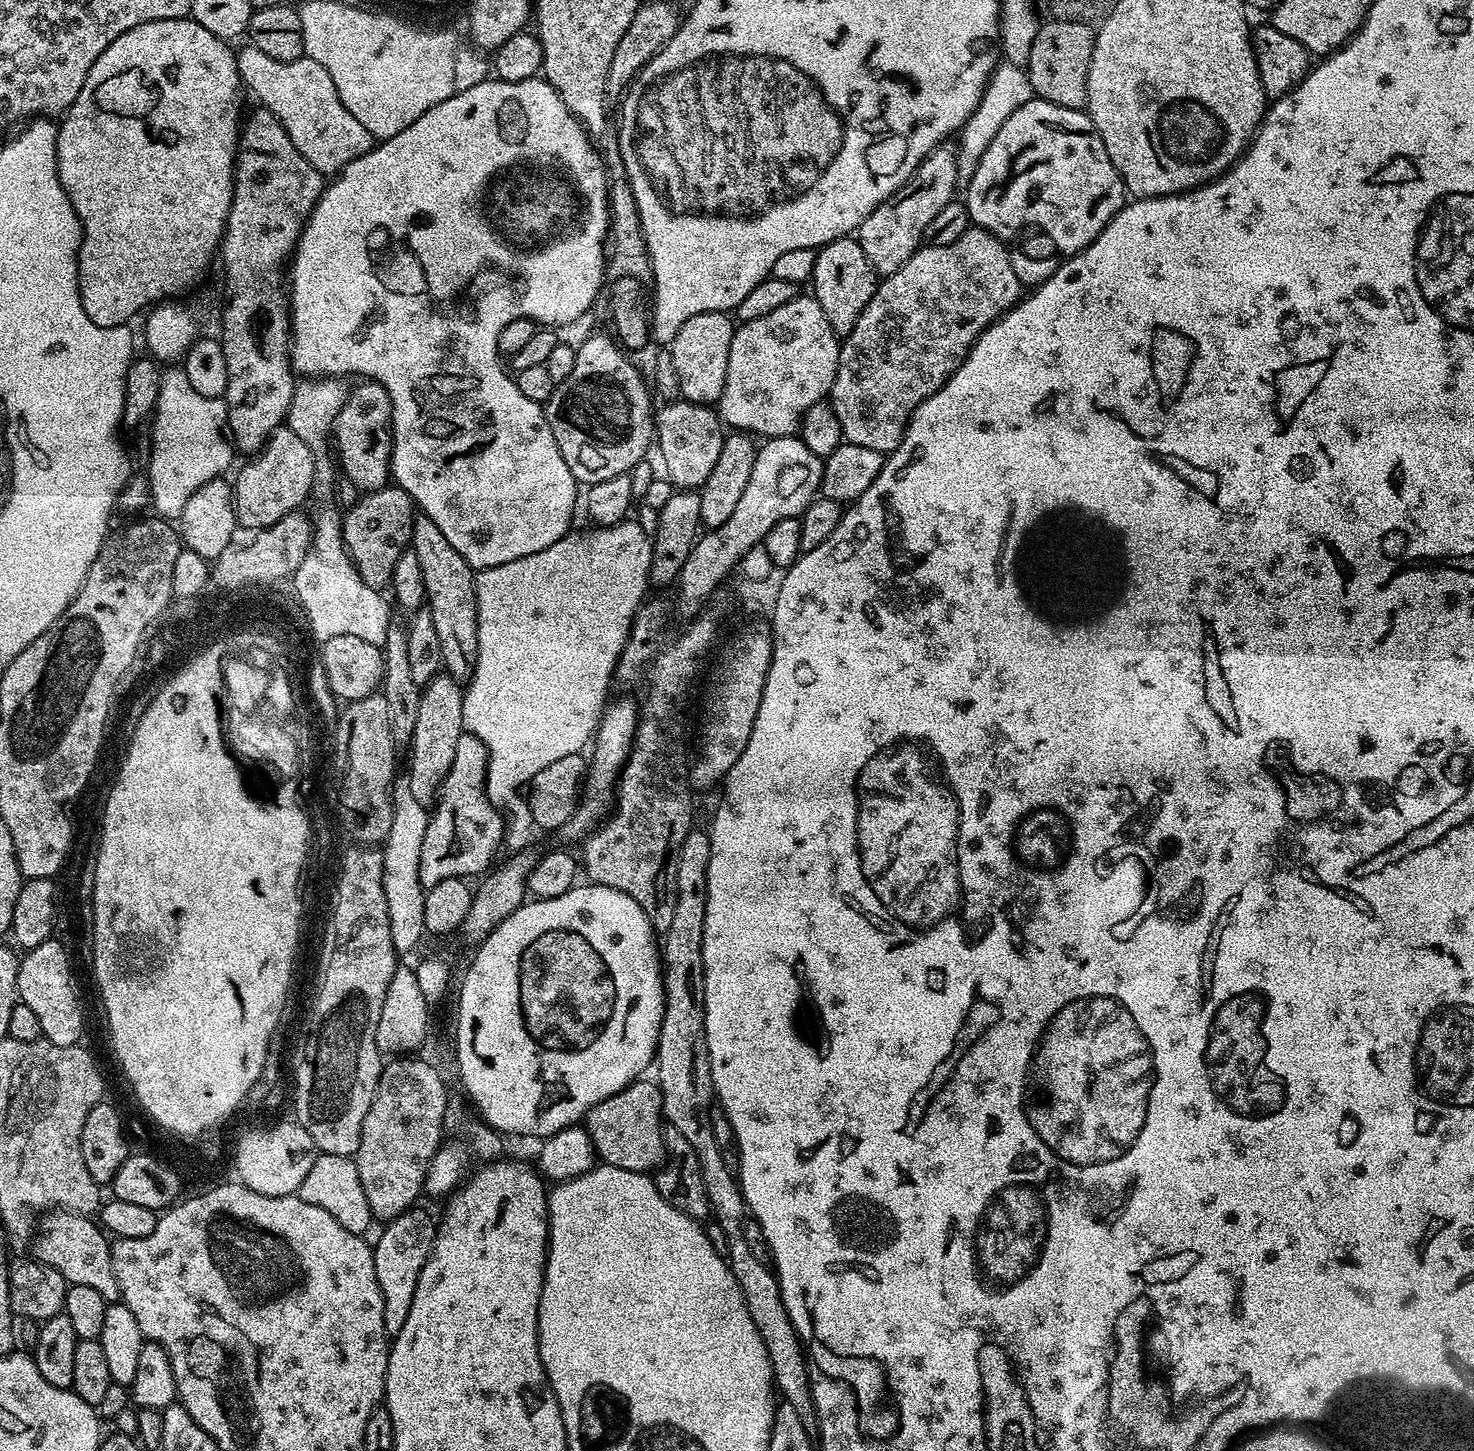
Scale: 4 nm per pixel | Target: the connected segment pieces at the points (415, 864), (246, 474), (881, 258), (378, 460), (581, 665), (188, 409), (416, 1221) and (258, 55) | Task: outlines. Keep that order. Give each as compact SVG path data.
M398 778L392 784L392 816L390 834L383 845L383 889L390 918L390 938L399 955L412 951L425 937L425 887L421 882L422 840L428 825L427 807L411 793L407 778Z
M286 426L275 428L264 447L249 460L252 461L242 465L234 479L236 523L241 529L268 528L286 518L286 514L297 511L314 489L317 457L313 456L310 446Z
M952 146L935 148L917 168L911 178L896 191L895 197L885 200L875 210L868 213L860 223L858 239L862 246L862 254L876 271L877 277L892 276L911 256L924 244L924 231L930 218L936 217L957 195L958 166L956 165L956 150Z
M365 379L344 397L344 405L336 415L334 452L340 455L338 468L361 493L377 492L389 483L392 475L392 403L386 386L376 380Z
M635 518L623 520L621 524L615 524L613 528L600 528L592 530L596 532L569 531L554 546L546 550L538 550L538 554L526 554L526 558L514 558L514 562L506 562L502 566L493 568L481 568L475 573L476 581L476 667L473 668L470 679L467 681L462 702L462 722L464 731L469 736L478 738L482 746L488 751L488 771L486 773L486 791L488 801L499 808L506 817L504 829L505 849L515 854L531 849L532 832L534 825L532 815L528 809L528 801L522 795L522 789L531 785L534 774L538 770L546 770L550 762L558 762L566 754L581 754L589 747L596 731L596 725L600 723L600 713L606 707L608 683L613 683L616 663L620 660L622 650L626 646L632 630L632 619L640 611L645 603L644 591L650 588L648 571L652 561L652 536L642 530L642 526Z
M172 366L169 368L172 369L165 369L162 372L159 398L152 416L152 423L154 422L153 448L146 475L150 485L151 505L157 510L155 513L163 519L176 520L179 519L183 507L186 506L187 499L199 486L217 479L231 466L234 445L226 433L228 405L223 397L203 398L190 384L183 367Z
M413 1206L387 1221L383 1227L384 1233L373 1247L372 1257L374 1274L378 1274L378 1290L382 1290L384 1299L382 1322L389 1337L393 1337L398 1334L398 1330L402 1330L406 1317L410 1315L410 1302L414 1302L414 1286L418 1286L418 1274L422 1274L422 1266L426 1266L426 1258L430 1258L432 1253L438 1224L420 1206Z
M245 46L244 49L236 52L236 65L247 91L249 88L260 99L259 103L276 115L278 122L282 122L286 134L290 134L290 142L298 146L298 154L302 154L302 158L306 158L306 162L310 162L310 166L314 166L314 170L318 170L325 178L335 177L350 162L366 155L374 147L374 139L370 131L366 130L342 104L333 79L318 62L307 58L294 62L278 62L278 58L270 58L270 54L262 54L262 50Z

